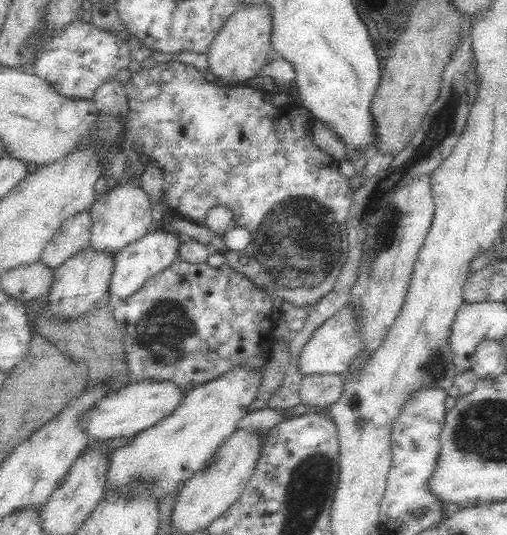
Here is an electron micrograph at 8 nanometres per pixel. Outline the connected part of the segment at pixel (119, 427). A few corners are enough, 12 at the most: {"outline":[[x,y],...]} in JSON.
{"outline":[[138,380],[83,418],[93,438],[130,437],[186,398],[175,380]]}

